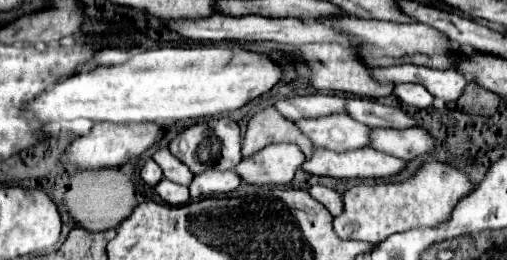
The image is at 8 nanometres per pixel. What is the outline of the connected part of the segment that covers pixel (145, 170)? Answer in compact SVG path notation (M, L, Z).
M147 160L145 166L141 168L141 178L143 178L145 184L157 186L159 180L163 178L163 172L161 172L161 168L155 164L155 160Z

